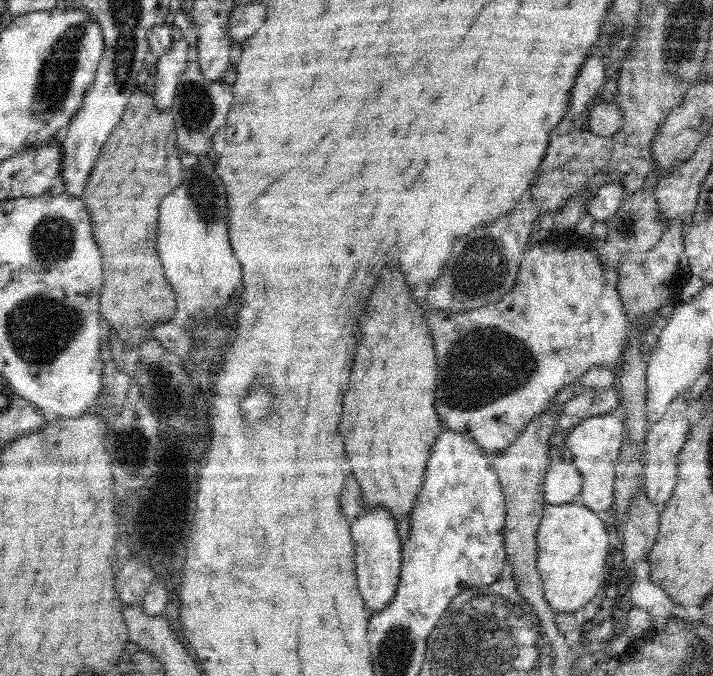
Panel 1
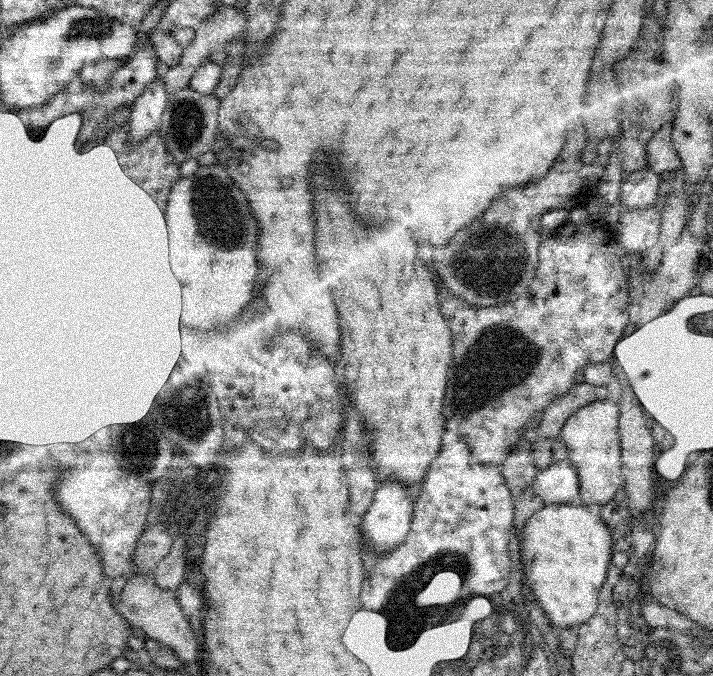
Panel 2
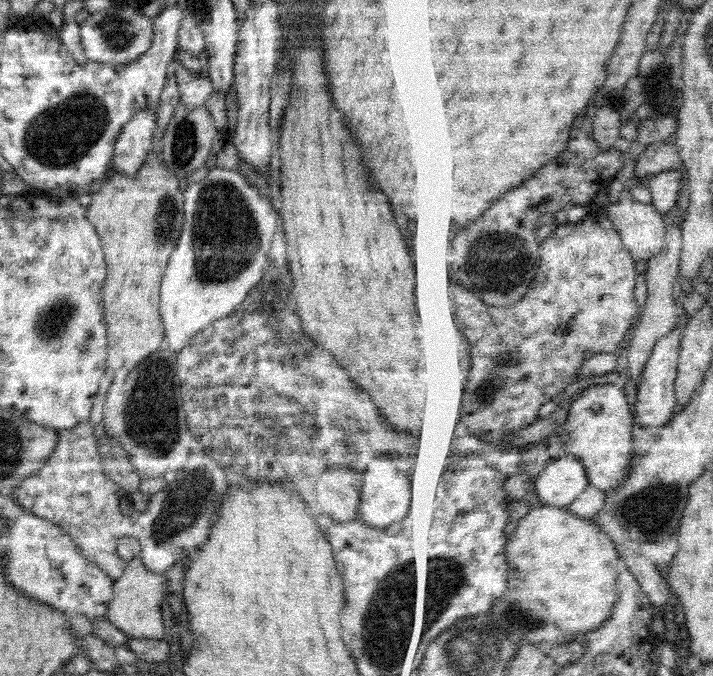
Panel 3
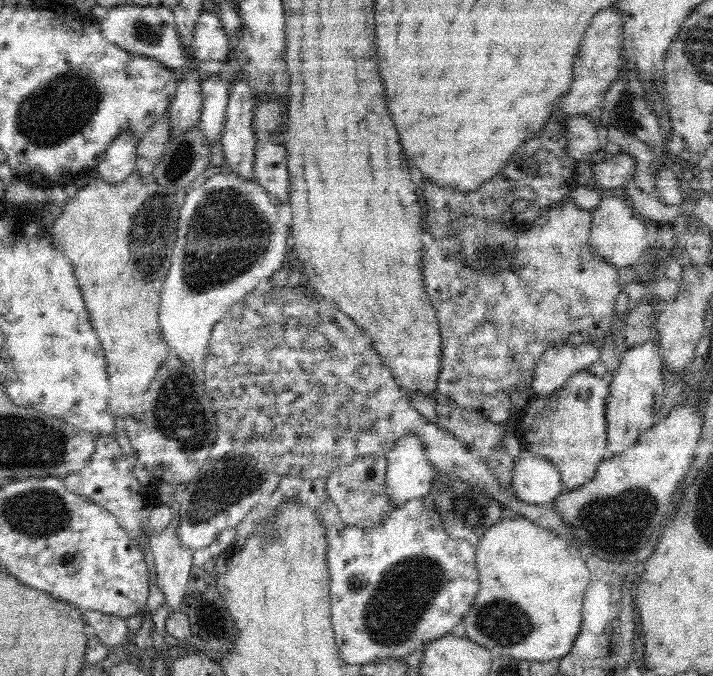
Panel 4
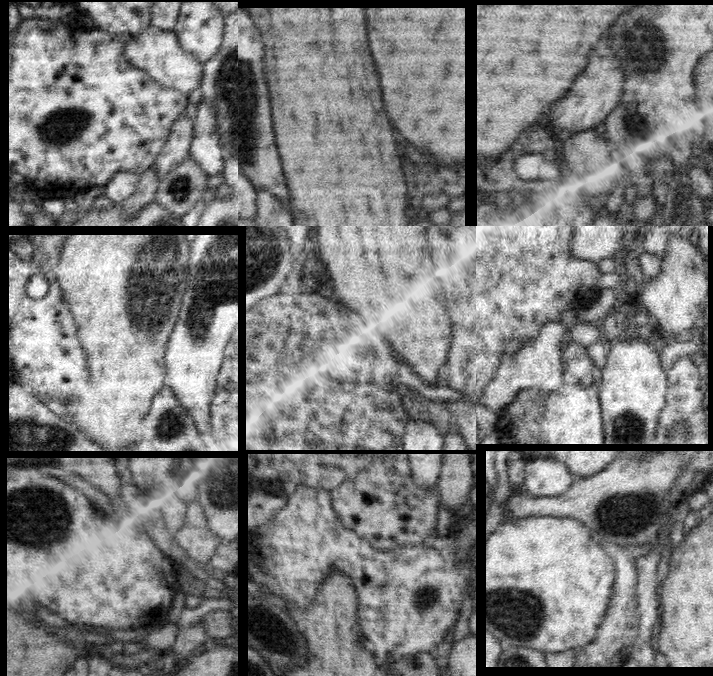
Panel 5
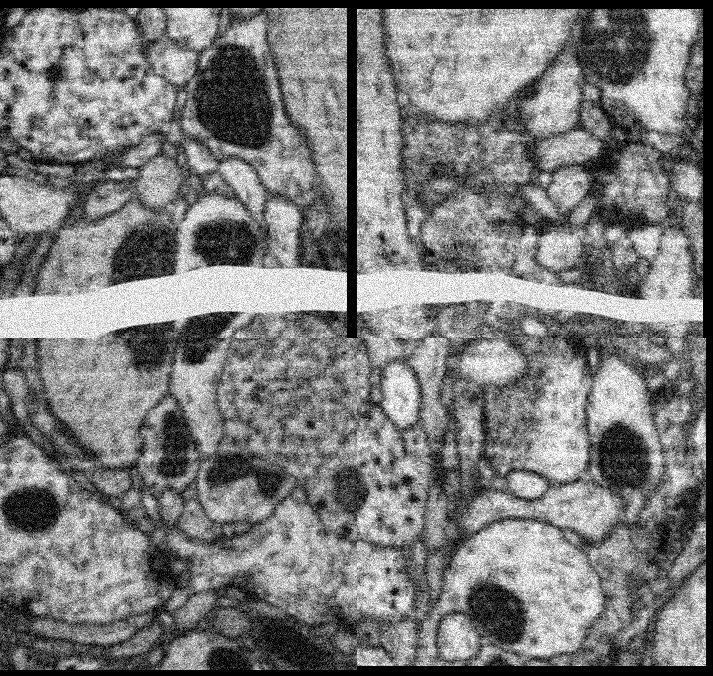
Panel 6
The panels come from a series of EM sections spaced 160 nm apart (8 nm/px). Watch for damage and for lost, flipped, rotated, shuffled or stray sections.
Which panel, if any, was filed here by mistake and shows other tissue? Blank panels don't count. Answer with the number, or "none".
none

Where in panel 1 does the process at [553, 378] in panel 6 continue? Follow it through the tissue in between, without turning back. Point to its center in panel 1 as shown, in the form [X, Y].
[596, 442]

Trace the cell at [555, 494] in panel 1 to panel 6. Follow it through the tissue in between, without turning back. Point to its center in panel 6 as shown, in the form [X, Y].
[523, 484]

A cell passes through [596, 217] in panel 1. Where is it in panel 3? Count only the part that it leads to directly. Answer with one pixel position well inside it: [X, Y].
[664, 188]

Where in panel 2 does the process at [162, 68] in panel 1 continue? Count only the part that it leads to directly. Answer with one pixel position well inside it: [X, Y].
[149, 108]

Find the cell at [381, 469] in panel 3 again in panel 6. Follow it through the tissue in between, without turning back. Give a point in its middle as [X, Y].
[400, 388]

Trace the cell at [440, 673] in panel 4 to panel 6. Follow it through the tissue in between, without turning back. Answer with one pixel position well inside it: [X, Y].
[458, 640]

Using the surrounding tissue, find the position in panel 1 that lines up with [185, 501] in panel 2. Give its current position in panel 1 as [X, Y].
[181, 507]

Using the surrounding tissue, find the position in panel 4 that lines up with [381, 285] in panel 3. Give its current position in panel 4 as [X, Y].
[395, 271]

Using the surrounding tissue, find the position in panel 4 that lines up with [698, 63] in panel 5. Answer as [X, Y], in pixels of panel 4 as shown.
[674, 59]

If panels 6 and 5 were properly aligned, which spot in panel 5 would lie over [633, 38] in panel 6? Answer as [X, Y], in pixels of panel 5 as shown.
[657, 54]

